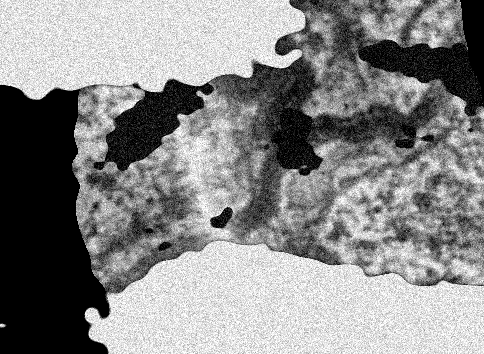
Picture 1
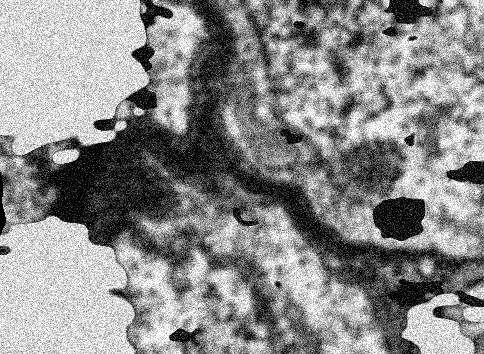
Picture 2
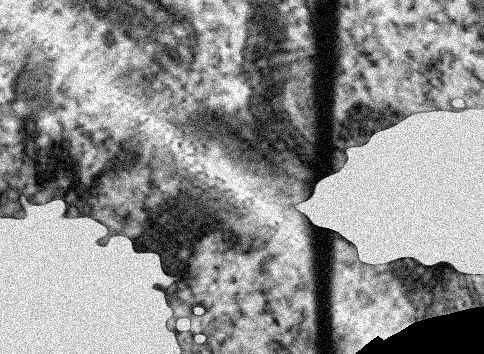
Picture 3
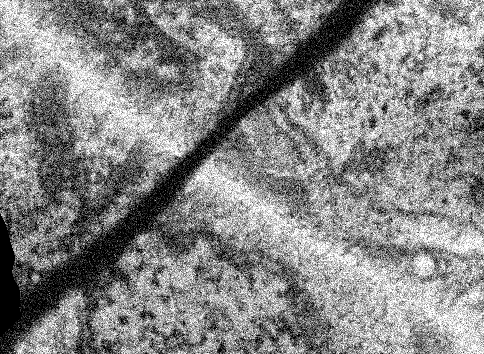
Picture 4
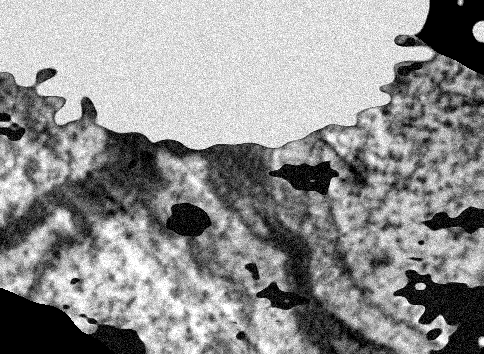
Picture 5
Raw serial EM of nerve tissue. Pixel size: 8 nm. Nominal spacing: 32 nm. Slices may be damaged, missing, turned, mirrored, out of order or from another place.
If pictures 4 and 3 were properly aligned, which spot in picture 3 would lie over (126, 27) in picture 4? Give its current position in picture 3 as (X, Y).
(122, 0)

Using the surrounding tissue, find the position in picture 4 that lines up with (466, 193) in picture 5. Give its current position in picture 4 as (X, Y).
(420, 61)

